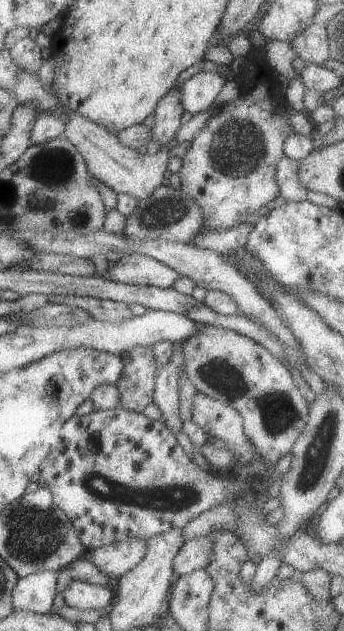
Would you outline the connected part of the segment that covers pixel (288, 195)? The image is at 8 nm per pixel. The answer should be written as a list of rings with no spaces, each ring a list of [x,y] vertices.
[[[281,157],[276,166],[276,181],[279,185],[281,196],[286,201],[304,201],[307,198],[308,188],[302,185],[298,177],[300,161]]]

